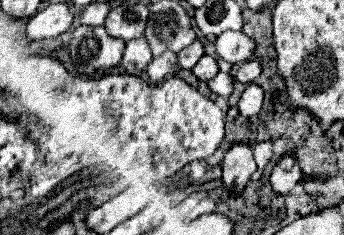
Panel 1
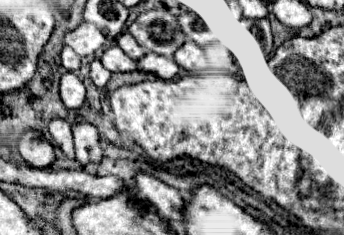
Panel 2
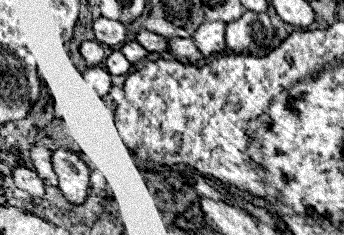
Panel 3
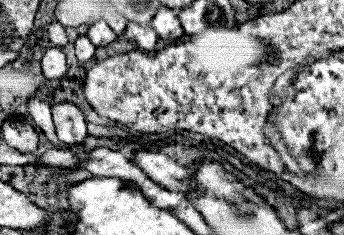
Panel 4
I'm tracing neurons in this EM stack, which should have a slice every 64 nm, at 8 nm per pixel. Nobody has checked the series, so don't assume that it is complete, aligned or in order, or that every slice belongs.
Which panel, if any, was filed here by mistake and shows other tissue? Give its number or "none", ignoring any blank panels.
none

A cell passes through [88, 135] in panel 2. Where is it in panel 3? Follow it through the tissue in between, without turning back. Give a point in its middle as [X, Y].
[73, 171]

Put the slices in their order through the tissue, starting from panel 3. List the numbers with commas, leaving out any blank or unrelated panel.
3, 1, 4, 2

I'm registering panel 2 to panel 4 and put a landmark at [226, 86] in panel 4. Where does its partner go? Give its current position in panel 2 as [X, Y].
[248, 122]

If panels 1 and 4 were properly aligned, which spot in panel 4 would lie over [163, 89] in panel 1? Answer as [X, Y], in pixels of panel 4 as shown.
[144, 60]

